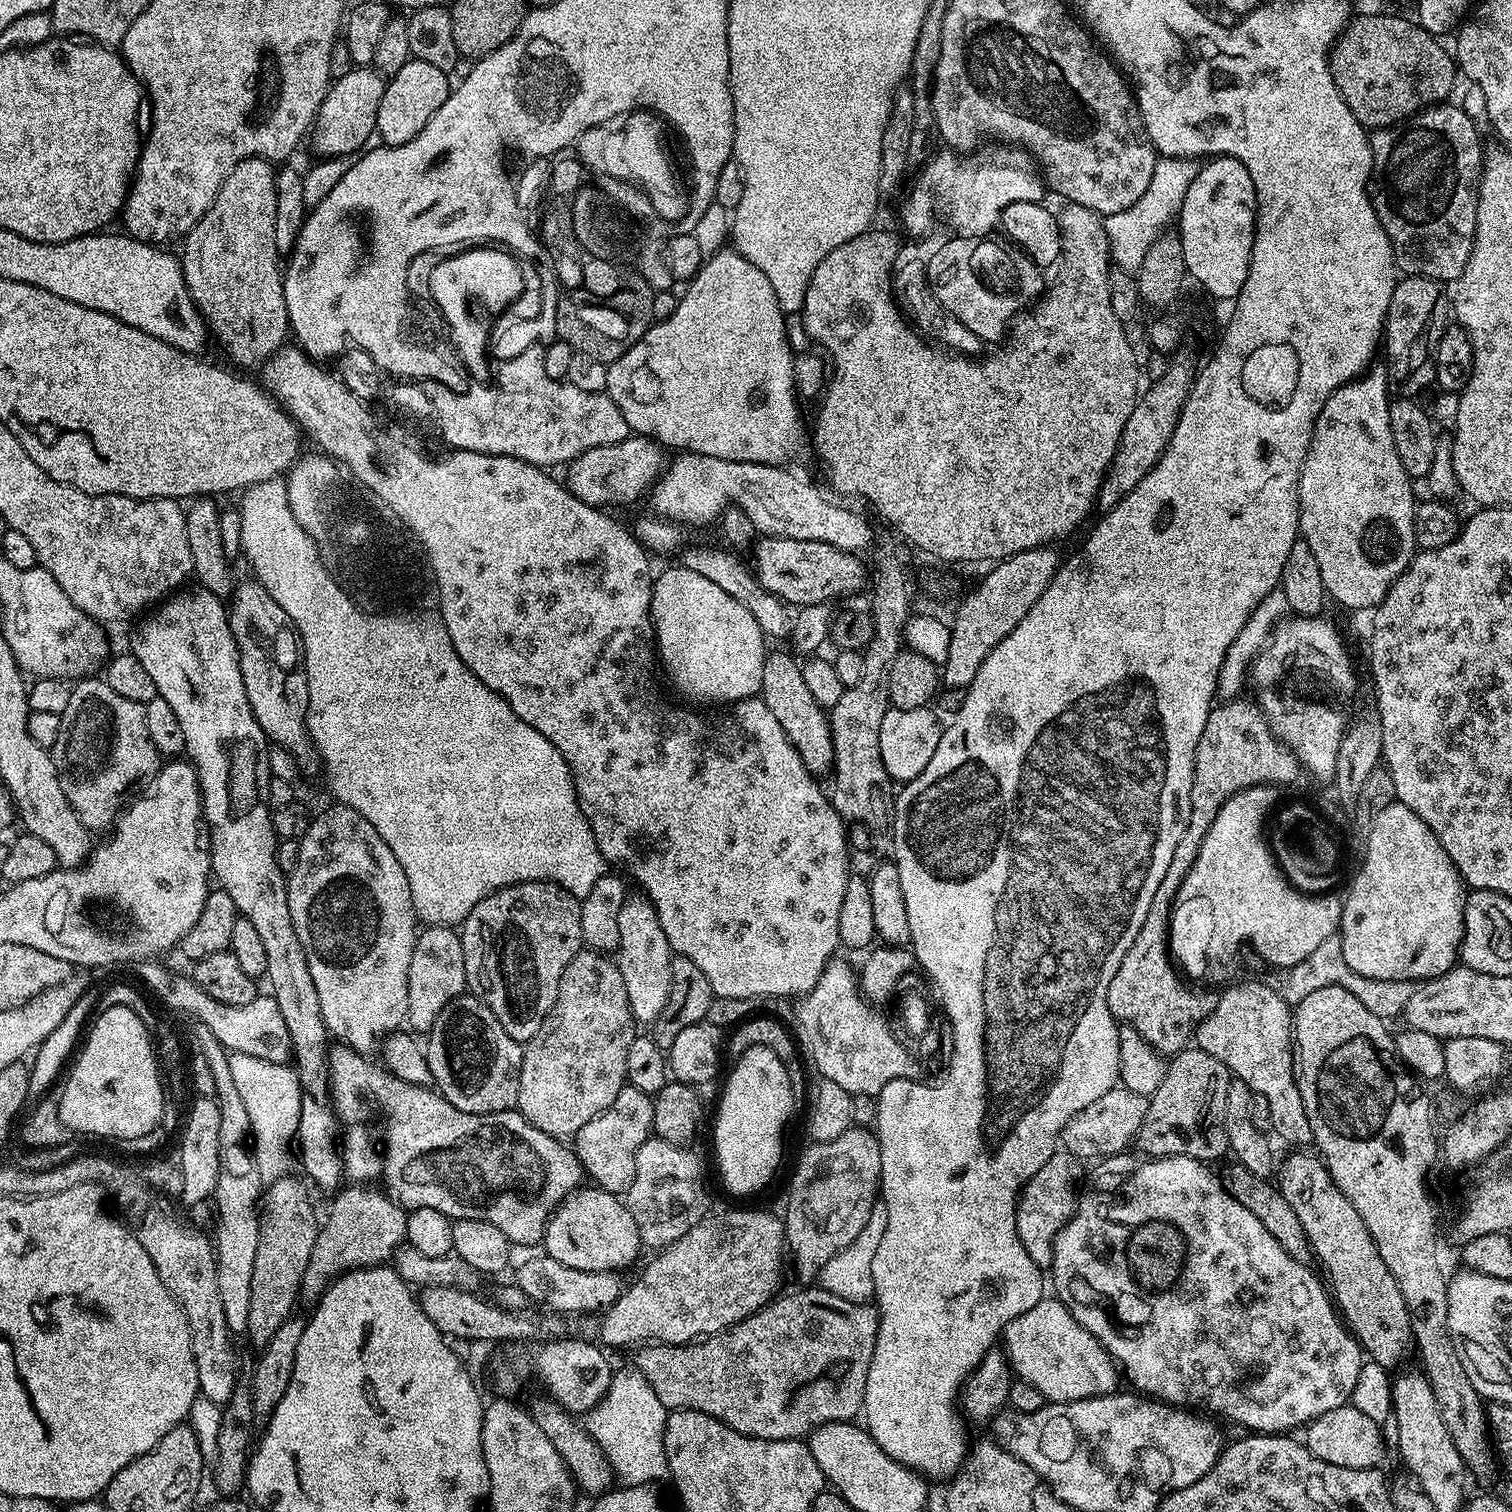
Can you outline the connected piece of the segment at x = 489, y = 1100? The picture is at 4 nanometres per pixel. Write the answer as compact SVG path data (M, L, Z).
M476 996L454 998L438 1014L426 1036L426 1055L432 1084L458 1110L466 1114L494 1114L517 1107L524 1057L521 1041L510 1038L502 1030L502 1022Z

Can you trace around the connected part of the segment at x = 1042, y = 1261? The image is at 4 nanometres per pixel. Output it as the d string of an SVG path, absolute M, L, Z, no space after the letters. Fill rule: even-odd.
M1057 1150L1050 1162L1030 1178L1020 1191L1020 1199L1016 1201L1016 1229L1018 1238L1022 1238L1022 1246L1026 1246L1026 1254L1030 1254L1041 1270L1051 1269L1052 1255L1056 1235L1066 1226L1066 1222L1076 1212L1078 1193L1086 1176L1086 1168L1080 1157Z

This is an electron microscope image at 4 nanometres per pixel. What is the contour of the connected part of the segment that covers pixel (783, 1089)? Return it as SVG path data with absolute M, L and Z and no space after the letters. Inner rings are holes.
M750 1046L746 1054L735 1057L733 1064L736 1065L724 1084L724 1093L716 1108L716 1129L712 1132L712 1140L716 1143L716 1164L725 1186L736 1196L748 1196L766 1187L780 1164L780 1155L784 1152L784 1127L792 1116L796 1096L792 1093L795 1091L790 1074L786 1074L786 1066L782 1066L782 1058L778 1058L774 1050L766 1046Z

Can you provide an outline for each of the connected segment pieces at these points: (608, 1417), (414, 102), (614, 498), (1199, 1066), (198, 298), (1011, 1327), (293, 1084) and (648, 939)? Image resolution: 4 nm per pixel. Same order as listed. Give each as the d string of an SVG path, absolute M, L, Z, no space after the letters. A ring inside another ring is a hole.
M628 1366L613 1375L601 1400L583 1417L582 1423L594 1442L604 1451L615 1479L621 1485L652 1484L668 1476L668 1459L664 1445L664 1427L669 1409L658 1402L654 1386L635 1366Z
M418 59L408 60L406 66L402 66L402 70L392 75L387 81L385 94L379 103L375 129L387 147L397 148L410 142L410 138L417 136L422 126L426 126L426 122L434 118L434 110L438 110L438 106L442 106L442 102L446 102L448 97L450 91L448 79L449 73Z
M629 434L622 442L594 446L583 452L581 456L572 459L566 468L566 471L568 471L566 487L574 494L574 498L601 510L611 509L611 504L632 504L635 500L642 499L643 496L645 499L645 496L651 493L652 487L656 484L656 479L664 473L666 467L666 456L664 460L664 455L666 455L665 449L656 441L651 440L649 436Z
M1195 1046L1184 1048L1167 1061L1162 1078L1162 1086L1151 1096L1146 1110L1146 1118L1142 1122L1140 1132L1136 1135L1135 1147L1144 1151L1148 1158L1158 1156L1189 1156L1195 1160L1213 1162L1223 1152L1229 1151L1228 1136L1224 1132L1224 1111L1226 1110L1226 1090L1230 1073L1227 1066L1218 1062L1214 1054L1206 1054L1206 1050Z
M259 156L238 162L223 180L209 210L182 242L184 248L180 253L180 261L191 298L204 317L211 337L218 340L221 350L237 364L237 369L259 369L265 360L285 345L285 338L288 338L290 332L283 275L280 265L278 266L280 253L274 240L276 173L275 165Z
M1045 1298L1026 1314L1018 1314L1004 1328L1002 1347L1011 1371L1030 1386L1042 1390L1045 1401L1063 1402L1117 1391L1122 1376L1111 1354L1068 1313L1059 1298Z
M241 1052L229 1055L228 1061L234 1082L238 1085L238 1095L250 1114L250 1136L254 1141L261 1181L271 1182L289 1175L294 1168L294 1141L302 1110L300 1077L295 1067L287 1063L275 1064Z
M635 895L625 899L618 914L618 967L622 982L626 982L626 998L637 1025L651 1026L658 1014L662 1014L662 1006L666 1006L666 998L670 994L674 953L648 897Z

